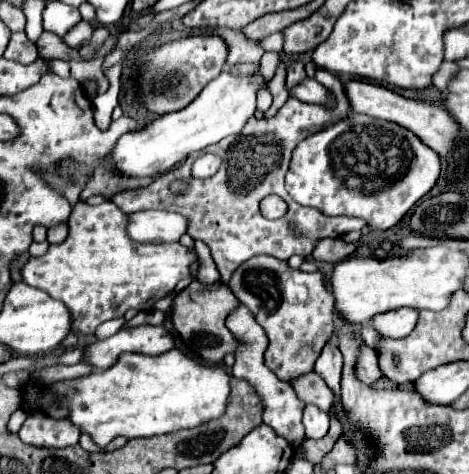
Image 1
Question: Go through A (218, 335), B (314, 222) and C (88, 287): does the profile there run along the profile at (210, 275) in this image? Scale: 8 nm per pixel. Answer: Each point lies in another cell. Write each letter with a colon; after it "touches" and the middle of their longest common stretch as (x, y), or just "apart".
A: touches (206, 282)
B: touches (211, 256)
C: touches (196, 254)

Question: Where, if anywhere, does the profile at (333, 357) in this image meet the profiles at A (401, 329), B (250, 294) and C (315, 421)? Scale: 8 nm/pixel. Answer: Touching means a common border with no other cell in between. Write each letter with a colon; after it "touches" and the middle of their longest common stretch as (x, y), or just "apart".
A: apart
B: touches (319, 354)
C: apart

